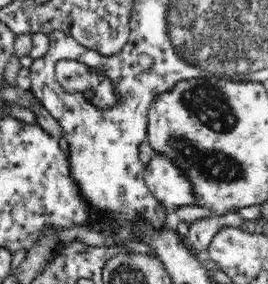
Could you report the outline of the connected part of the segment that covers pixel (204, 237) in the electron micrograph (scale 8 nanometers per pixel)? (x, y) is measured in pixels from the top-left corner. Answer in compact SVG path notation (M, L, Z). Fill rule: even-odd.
M228 212L225 215L200 217L188 223L186 240L195 250L208 251L208 246L218 230L226 226L242 227L248 220L244 220L239 213Z

